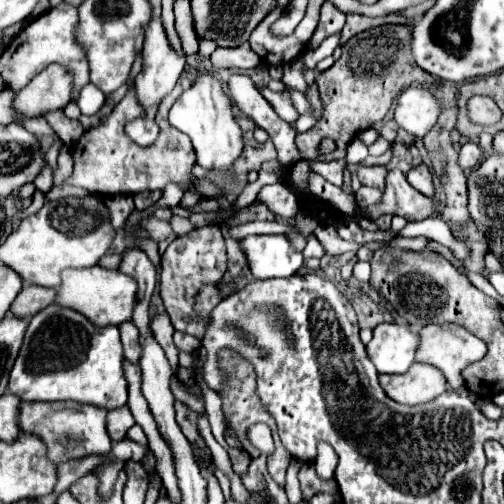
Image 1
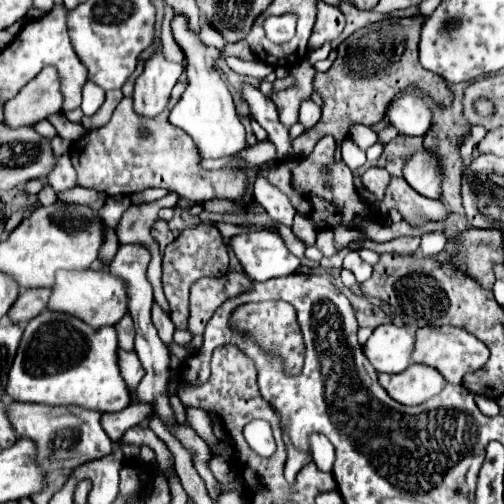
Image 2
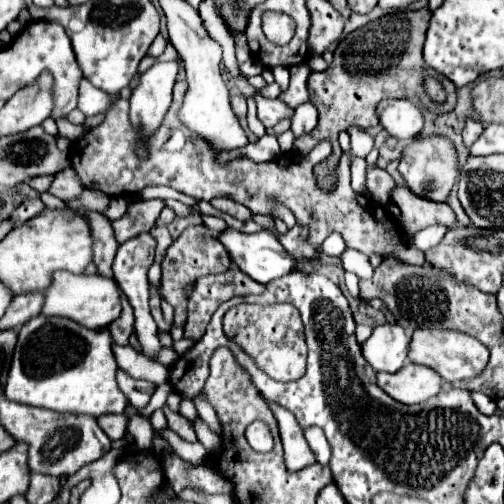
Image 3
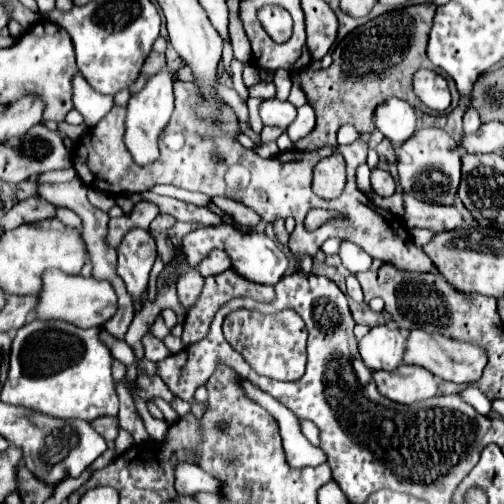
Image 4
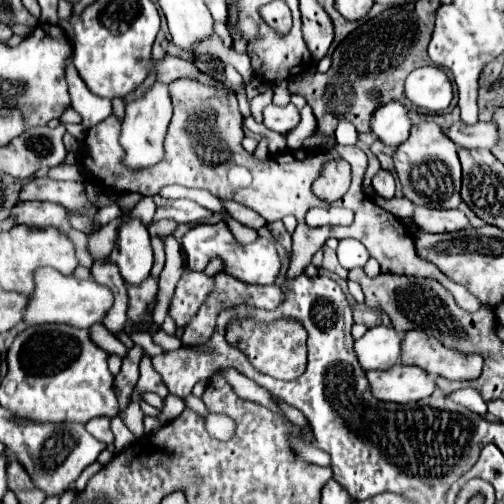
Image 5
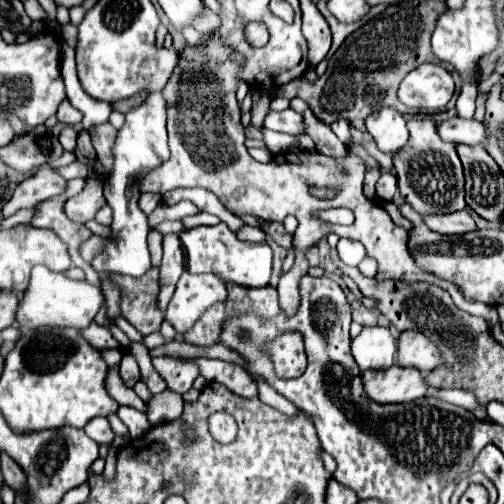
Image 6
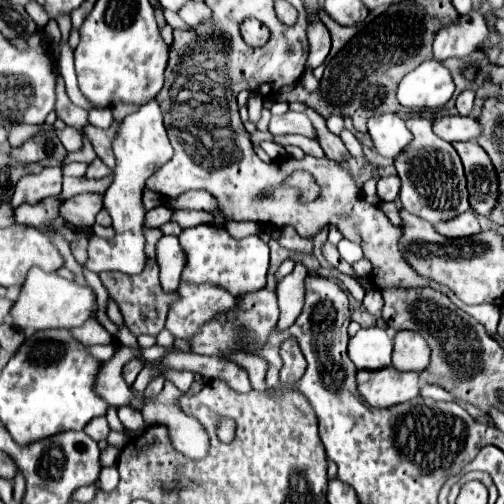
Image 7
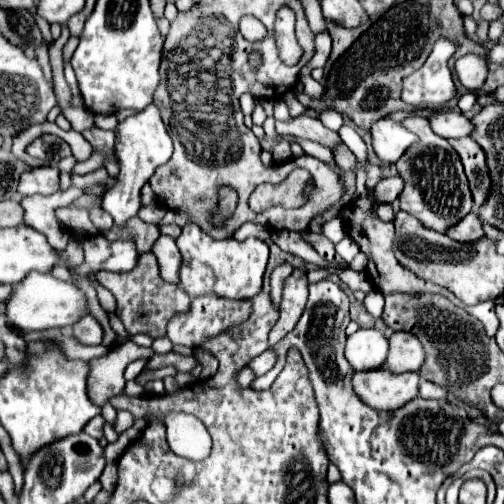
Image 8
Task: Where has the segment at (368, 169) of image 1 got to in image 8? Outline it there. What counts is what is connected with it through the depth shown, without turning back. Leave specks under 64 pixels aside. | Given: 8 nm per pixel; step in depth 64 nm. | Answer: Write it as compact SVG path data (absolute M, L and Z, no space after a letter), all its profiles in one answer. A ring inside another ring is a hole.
M396 176L396 178L384 178L384 180L380 180L378 184L376 184L376 188L372 190L372 196L374 196L374 202L376 204L392 204L398 196L400 196L400 192L402 192L402 188L404 188L404 180L400 178L400 176Z

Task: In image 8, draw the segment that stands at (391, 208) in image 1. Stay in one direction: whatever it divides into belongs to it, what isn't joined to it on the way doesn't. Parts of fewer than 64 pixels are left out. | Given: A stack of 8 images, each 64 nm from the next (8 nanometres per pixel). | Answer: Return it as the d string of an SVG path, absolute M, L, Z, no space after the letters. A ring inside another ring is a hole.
M470 212L462 222L458 222L454 228L450 228L448 236L456 242L476 242L476 240L484 238L482 222L478 220L478 216L474 212Z

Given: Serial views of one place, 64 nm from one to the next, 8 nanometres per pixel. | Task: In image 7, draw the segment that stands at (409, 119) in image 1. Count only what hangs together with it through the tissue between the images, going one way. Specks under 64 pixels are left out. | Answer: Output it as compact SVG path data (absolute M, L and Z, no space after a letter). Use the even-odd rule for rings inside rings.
M380 114L368 120L368 132L372 136L374 148L384 158L396 158L410 142L412 132L406 128L398 114Z

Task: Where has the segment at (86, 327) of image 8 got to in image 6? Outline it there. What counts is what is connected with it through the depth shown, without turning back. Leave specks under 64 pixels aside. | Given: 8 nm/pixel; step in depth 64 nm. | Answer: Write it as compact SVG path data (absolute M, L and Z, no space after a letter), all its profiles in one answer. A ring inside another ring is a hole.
M92 322L80 334L84 334L88 344L92 344L92 348L96 348L96 350L102 350L102 348L120 348L120 344L112 338L110 330L106 326L98 326L96 322Z

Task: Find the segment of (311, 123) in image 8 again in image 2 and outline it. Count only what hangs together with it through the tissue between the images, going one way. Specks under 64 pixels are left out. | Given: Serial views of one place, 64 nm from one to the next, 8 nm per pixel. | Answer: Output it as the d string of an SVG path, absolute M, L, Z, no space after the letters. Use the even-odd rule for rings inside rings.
M250 84L242 86L242 96L250 106L250 114L266 130L268 138L276 144L277 160L294 156L292 142L288 138L288 130L278 120L276 104L268 96L264 96L258 88L254 88Z

